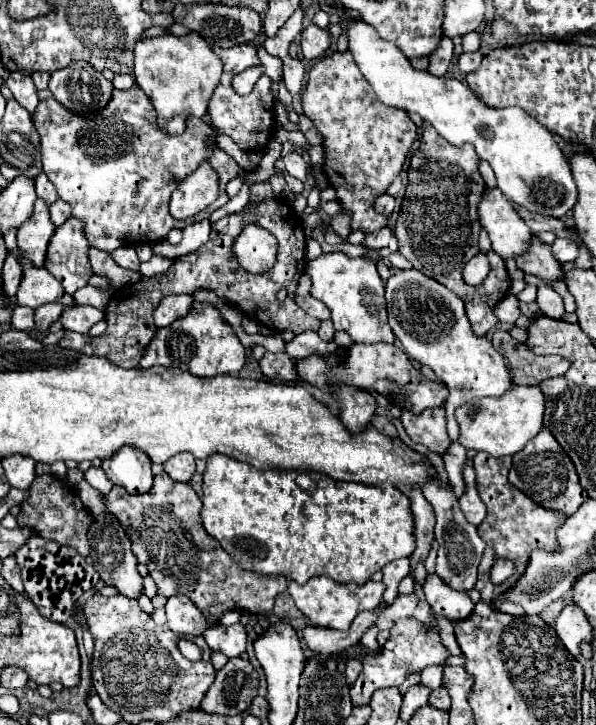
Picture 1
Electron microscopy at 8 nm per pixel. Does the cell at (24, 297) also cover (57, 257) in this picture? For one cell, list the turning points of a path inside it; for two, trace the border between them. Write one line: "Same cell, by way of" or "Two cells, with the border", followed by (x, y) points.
Two cells, with the border (45, 267), (50, 274), (54, 275), (56, 280), (60, 281), (63, 289), (69, 295), (73, 295)

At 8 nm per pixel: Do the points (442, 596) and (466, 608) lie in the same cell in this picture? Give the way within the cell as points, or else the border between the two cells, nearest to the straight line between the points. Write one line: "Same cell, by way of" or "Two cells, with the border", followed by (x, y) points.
Same cell, by way of (453, 602)

